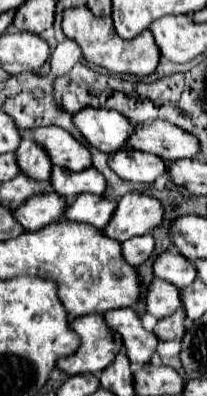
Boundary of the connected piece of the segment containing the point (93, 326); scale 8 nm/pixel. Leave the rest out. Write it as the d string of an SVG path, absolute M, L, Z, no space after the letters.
M103 315L77 317L71 321L71 327L81 337L81 347L77 349L77 353L59 359L57 367L61 367L67 375L99 375L123 349L121 335L117 335L105 323Z

